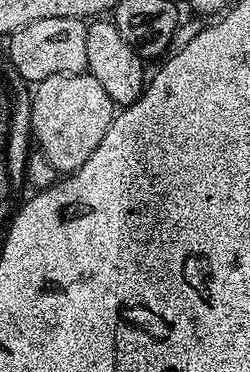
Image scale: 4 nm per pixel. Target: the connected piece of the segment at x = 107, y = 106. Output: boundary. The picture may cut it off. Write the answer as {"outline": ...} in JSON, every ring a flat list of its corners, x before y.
{"outline":[[85,72,52,76,40,81,31,92,29,127,32,139,59,174,77,172,79,166,95,154,95,146,103,142,103,134,107,134,107,126,111,126,114,115,115,105,107,98,107,90]]}

